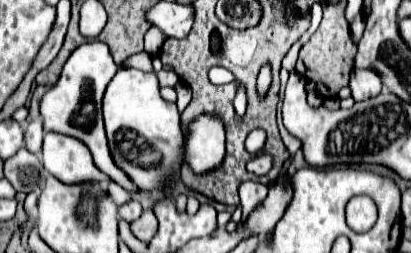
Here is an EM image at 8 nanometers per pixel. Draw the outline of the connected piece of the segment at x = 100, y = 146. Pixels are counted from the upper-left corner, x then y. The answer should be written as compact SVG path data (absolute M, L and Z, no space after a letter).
M101 42L81 44L65 62L59 82L43 96L41 116L45 122L45 130L61 132L61 134L81 140L91 150L95 166L103 174L107 174L113 182L117 182L119 186L123 186L129 192L141 192L141 188L137 188L133 184L133 180L129 180L129 176L125 176L125 172L121 172L121 168L117 168L117 164L113 164L113 156L111 156L107 134L105 134L101 100L103 100L103 92L105 92L107 84L111 82L111 78L115 76L115 72L117 72L117 64L113 62L109 48L105 44L101 44Z

